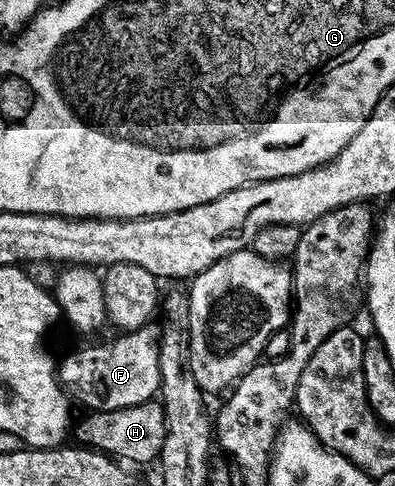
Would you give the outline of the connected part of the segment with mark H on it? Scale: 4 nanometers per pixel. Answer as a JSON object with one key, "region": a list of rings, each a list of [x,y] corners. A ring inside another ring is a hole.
{"region":[[[149,401],[139,403],[126,409],[110,409],[109,411],[92,411],[89,419],[80,427],[81,444],[95,449],[109,457],[115,457],[117,460],[125,461],[129,459],[132,463],[148,463],[159,460],[160,450],[164,444],[164,438],[168,432],[168,426],[164,420],[164,404],[160,401]]]}

